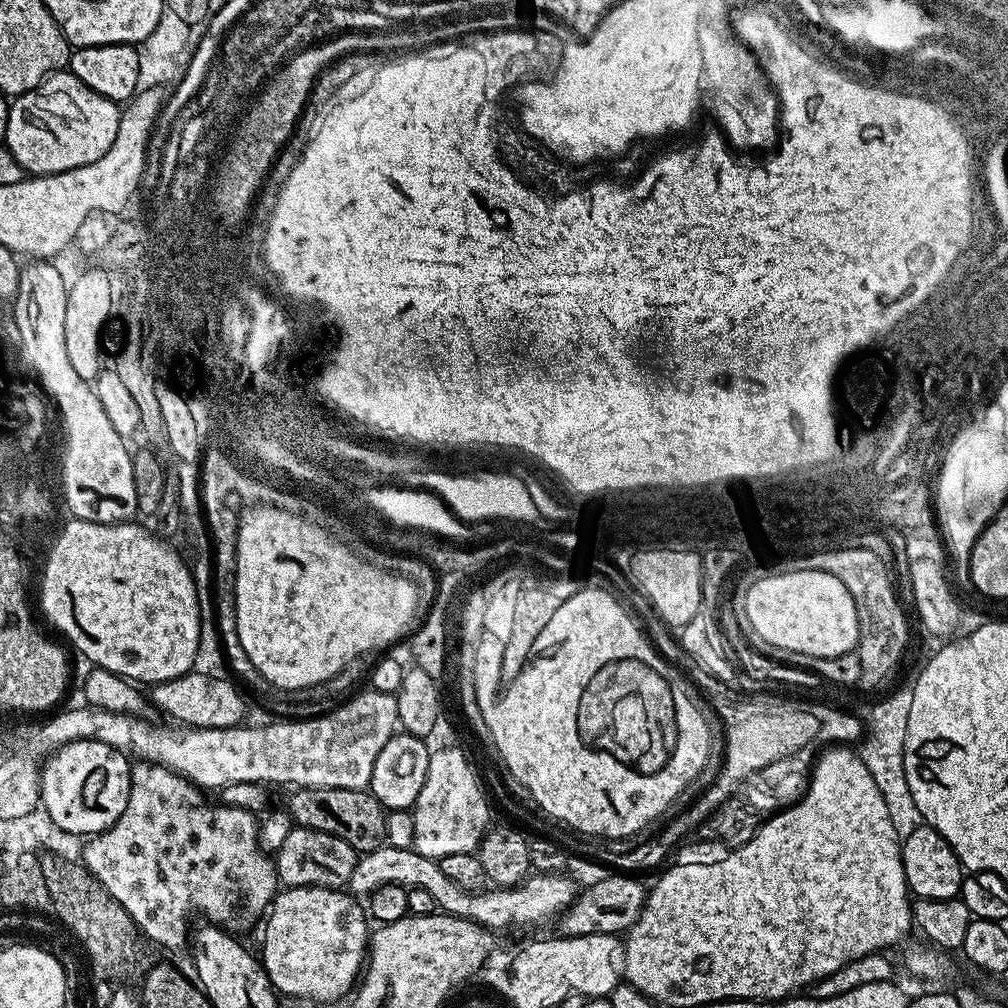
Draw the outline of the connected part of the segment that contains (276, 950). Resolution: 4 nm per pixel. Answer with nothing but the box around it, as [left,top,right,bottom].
[262,887,370,1002]

